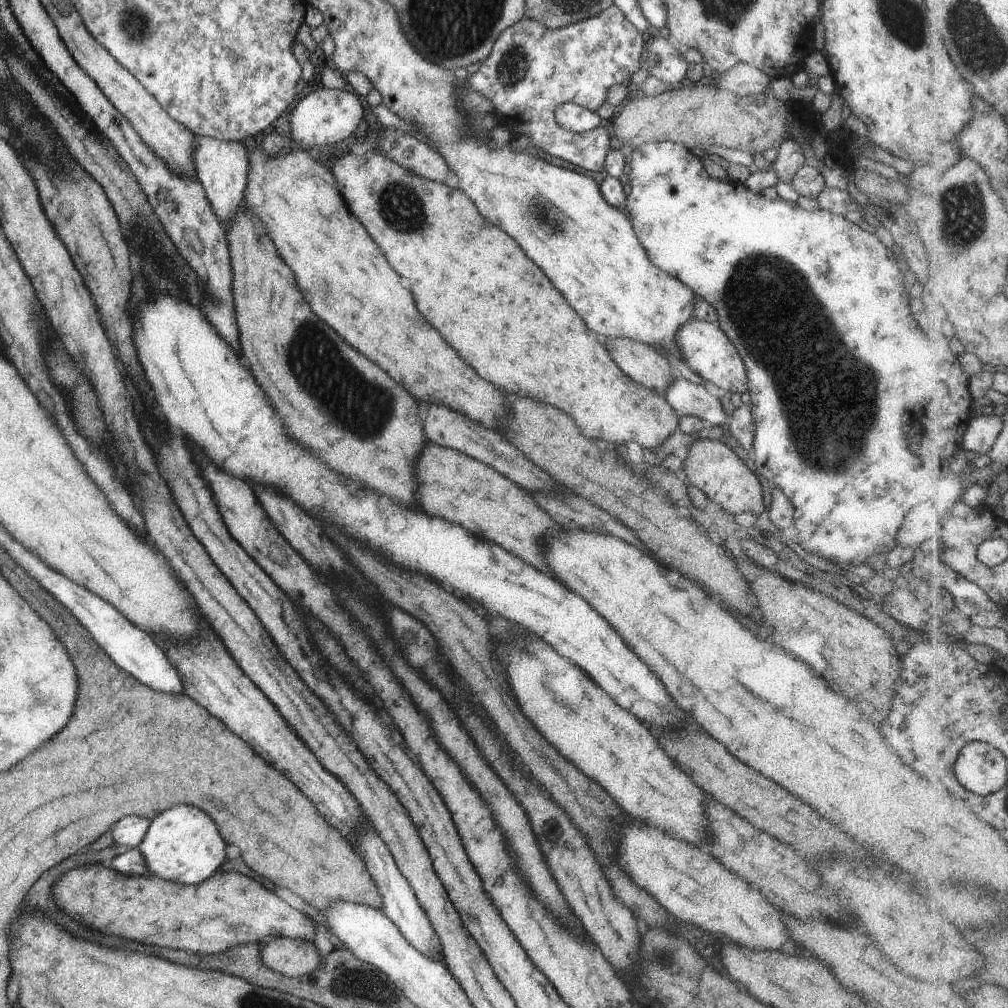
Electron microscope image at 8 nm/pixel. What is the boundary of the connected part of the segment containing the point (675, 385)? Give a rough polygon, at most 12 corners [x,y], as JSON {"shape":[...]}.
{"shape":[[678,375],[662,395],[678,414],[728,425],[720,399]]}

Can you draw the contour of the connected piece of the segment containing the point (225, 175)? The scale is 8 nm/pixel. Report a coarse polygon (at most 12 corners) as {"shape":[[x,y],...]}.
{"shape":[[198,136],[194,168],[226,230],[250,170],[238,141]]}

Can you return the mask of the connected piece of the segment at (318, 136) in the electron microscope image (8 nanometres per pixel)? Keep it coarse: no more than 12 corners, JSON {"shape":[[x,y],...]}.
{"shape":[[350,88],[301,97],[290,144],[334,147],[363,123]]}

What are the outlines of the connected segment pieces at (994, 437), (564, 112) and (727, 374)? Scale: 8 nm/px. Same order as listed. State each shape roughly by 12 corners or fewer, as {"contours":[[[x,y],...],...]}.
{"contours":[[[976,413],[964,448],[992,452],[1005,429],[1000,415]],[[564,102],[556,122],[572,132],[600,127],[600,116],[587,107]],[[692,318],[676,334],[682,360],[730,393],[747,370],[716,324]]]}

